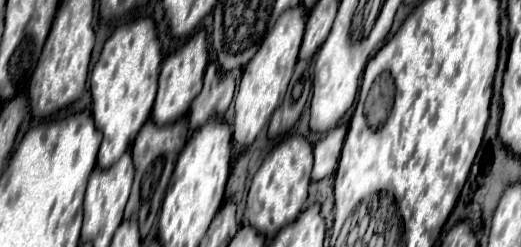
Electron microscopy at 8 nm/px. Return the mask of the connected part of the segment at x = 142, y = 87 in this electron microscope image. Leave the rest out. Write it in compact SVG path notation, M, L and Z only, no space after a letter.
M148 17L116 27L104 43L100 59L90 73L92 117L96 129L102 133L102 145L98 151L100 169L108 169L132 145L140 127L150 119L158 87L160 63L162 49L158 33L154 21Z

